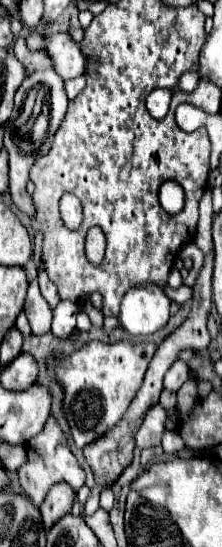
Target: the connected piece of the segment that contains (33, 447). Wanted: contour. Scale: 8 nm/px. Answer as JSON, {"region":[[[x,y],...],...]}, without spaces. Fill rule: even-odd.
{"region":[[[48,415],[44,429],[26,443],[26,453],[28,453],[28,461],[18,469],[18,477],[20,477],[20,485],[26,493],[26,497],[32,499],[32,503],[37,507],[44,500],[44,495],[50,491],[50,487],[60,481],[68,483],[74,491],[78,491],[84,485],[86,473],[80,467],[78,459],[74,457],[74,453],[68,445],[68,439],[54,415]]]}

